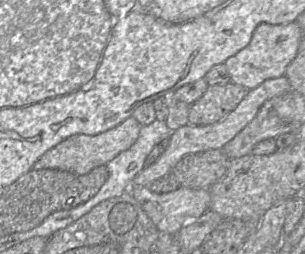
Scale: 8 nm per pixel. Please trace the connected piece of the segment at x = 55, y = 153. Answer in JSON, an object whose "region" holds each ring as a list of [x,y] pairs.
{"region":[[[129,117],[116,127],[97,135],[76,134],[61,141],[40,158],[31,170],[60,169],[77,175],[84,175],[101,165],[107,165],[123,151],[129,149],[137,140],[142,125]]]}

